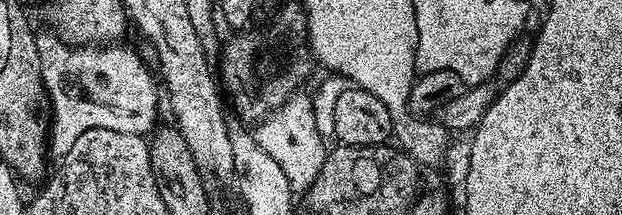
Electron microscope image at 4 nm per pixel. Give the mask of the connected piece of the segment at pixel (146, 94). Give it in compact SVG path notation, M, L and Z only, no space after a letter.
M45 32L40 33L37 36L37 49L39 50L39 70L43 76L43 82L45 83L45 95L47 97L48 111L53 111L53 120L51 116L51 123L47 128L47 148L50 153L55 154L54 157L60 158L67 154L67 150L71 150L71 146L75 146L75 138L79 138L79 134L83 134L87 130L92 128L102 128L103 130L115 130L116 132L122 132L125 136L132 136L140 138L146 134L154 131L157 120L157 88L159 92L159 84L153 76L149 73L148 68L141 62L140 58L136 56L129 48L117 48L119 46L70 46L60 35Z

